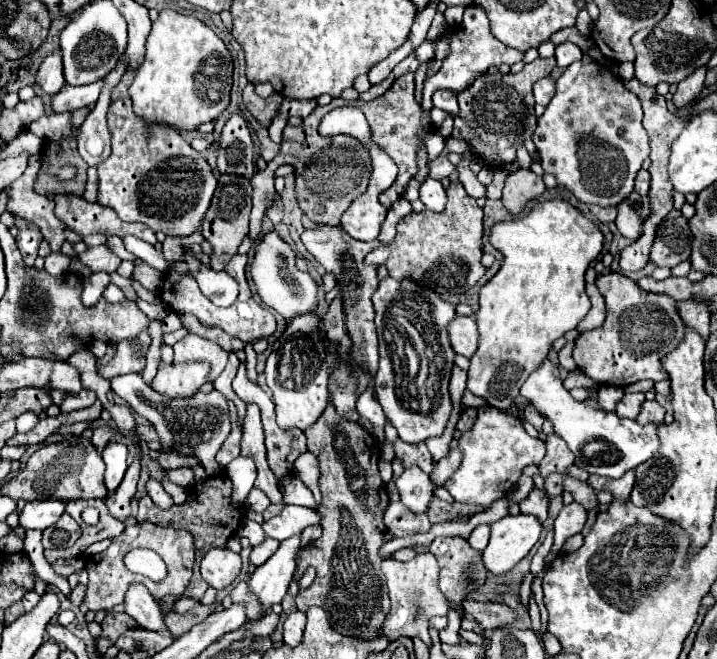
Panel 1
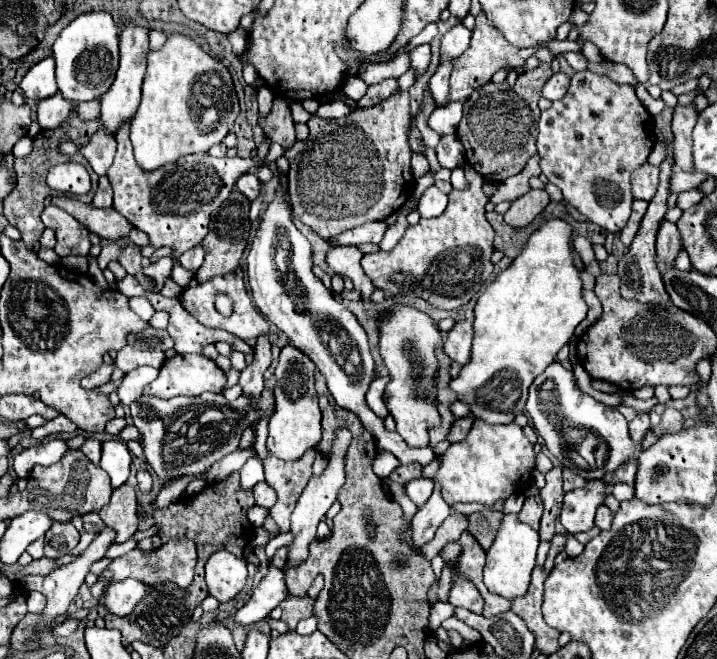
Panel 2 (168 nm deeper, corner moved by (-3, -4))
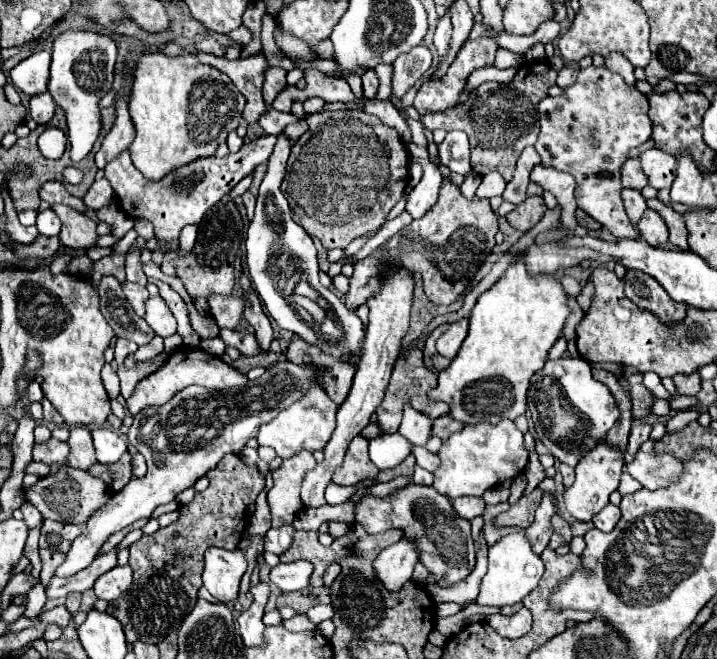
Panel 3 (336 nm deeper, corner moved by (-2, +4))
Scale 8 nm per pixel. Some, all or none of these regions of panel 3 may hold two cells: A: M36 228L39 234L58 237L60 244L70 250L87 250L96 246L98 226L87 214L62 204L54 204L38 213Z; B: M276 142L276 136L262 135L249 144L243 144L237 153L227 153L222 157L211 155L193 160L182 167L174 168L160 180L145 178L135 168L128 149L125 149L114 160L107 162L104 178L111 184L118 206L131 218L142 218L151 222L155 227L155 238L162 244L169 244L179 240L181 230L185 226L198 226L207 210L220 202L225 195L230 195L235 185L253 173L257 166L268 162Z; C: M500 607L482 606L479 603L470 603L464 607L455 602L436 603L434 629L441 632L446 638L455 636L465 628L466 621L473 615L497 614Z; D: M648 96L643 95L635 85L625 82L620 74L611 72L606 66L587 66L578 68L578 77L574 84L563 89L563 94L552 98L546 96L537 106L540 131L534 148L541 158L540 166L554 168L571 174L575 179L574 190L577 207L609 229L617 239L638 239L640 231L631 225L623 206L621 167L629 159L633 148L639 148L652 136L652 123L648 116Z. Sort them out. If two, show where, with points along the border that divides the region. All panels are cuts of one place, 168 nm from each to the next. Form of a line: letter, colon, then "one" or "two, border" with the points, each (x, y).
A: two, border (50, 207), (58, 217), (61, 225), (58, 236)
B: one
C: two, border (462, 607), (452, 615), (444, 617), (441, 615), (435, 616)
D: one

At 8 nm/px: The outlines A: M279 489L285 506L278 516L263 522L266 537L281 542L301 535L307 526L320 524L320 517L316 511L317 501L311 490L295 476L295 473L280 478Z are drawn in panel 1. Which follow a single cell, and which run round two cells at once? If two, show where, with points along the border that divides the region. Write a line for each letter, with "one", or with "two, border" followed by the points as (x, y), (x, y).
A: two, border (285, 505), (300, 504), (315, 509)

